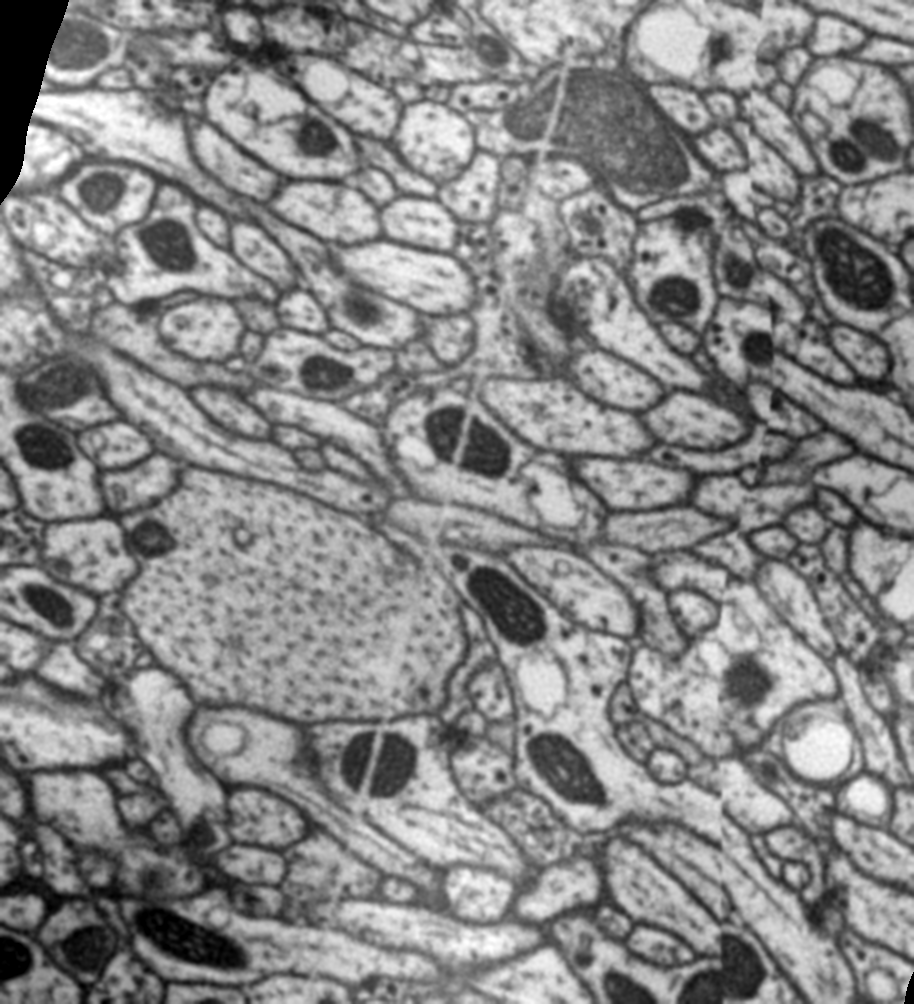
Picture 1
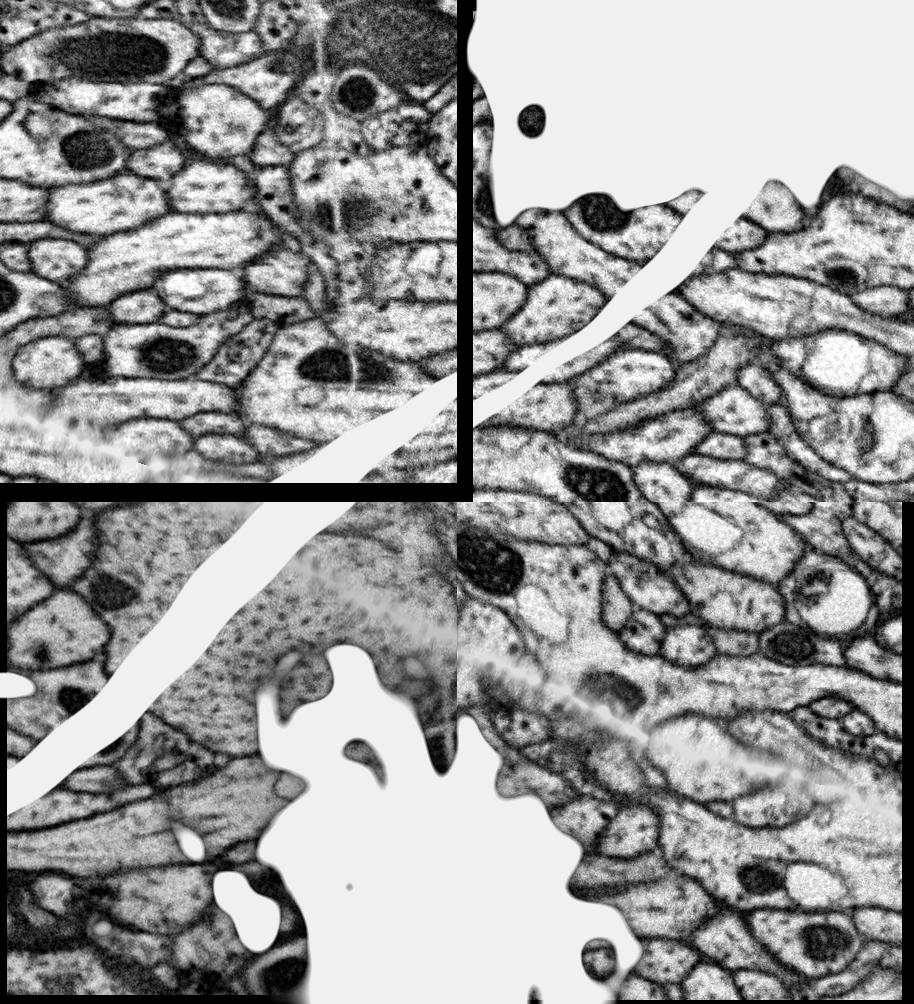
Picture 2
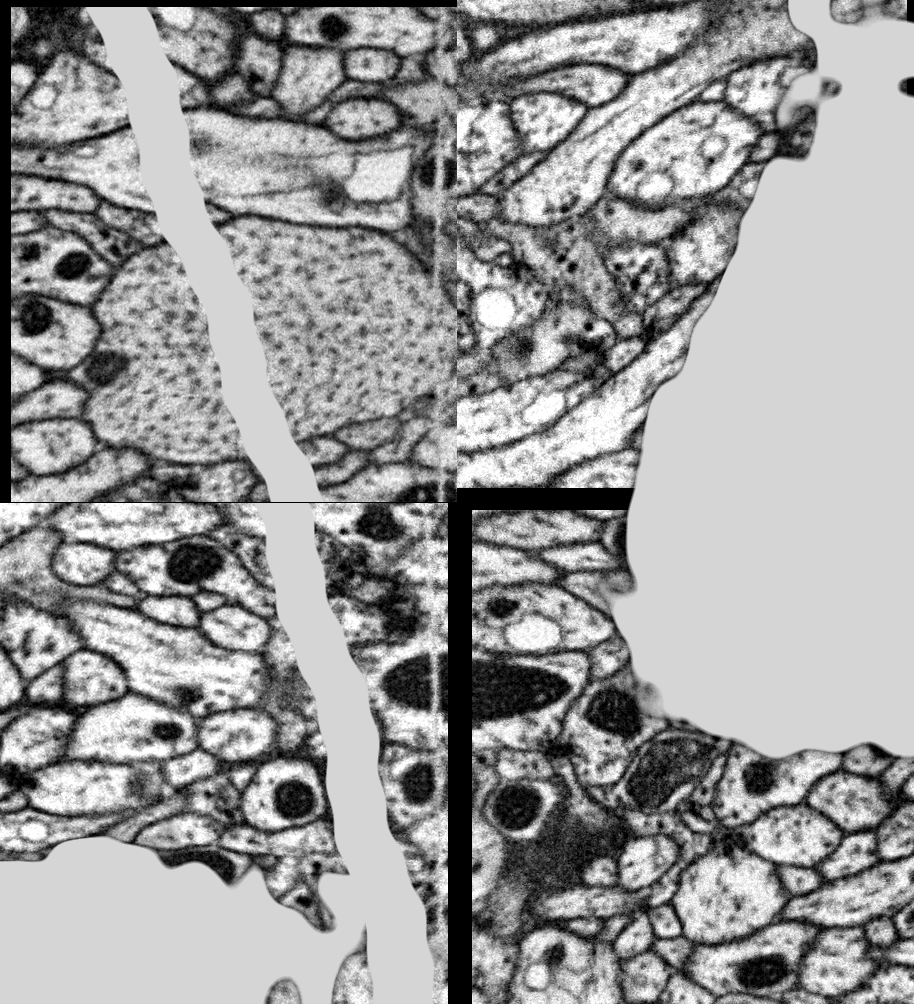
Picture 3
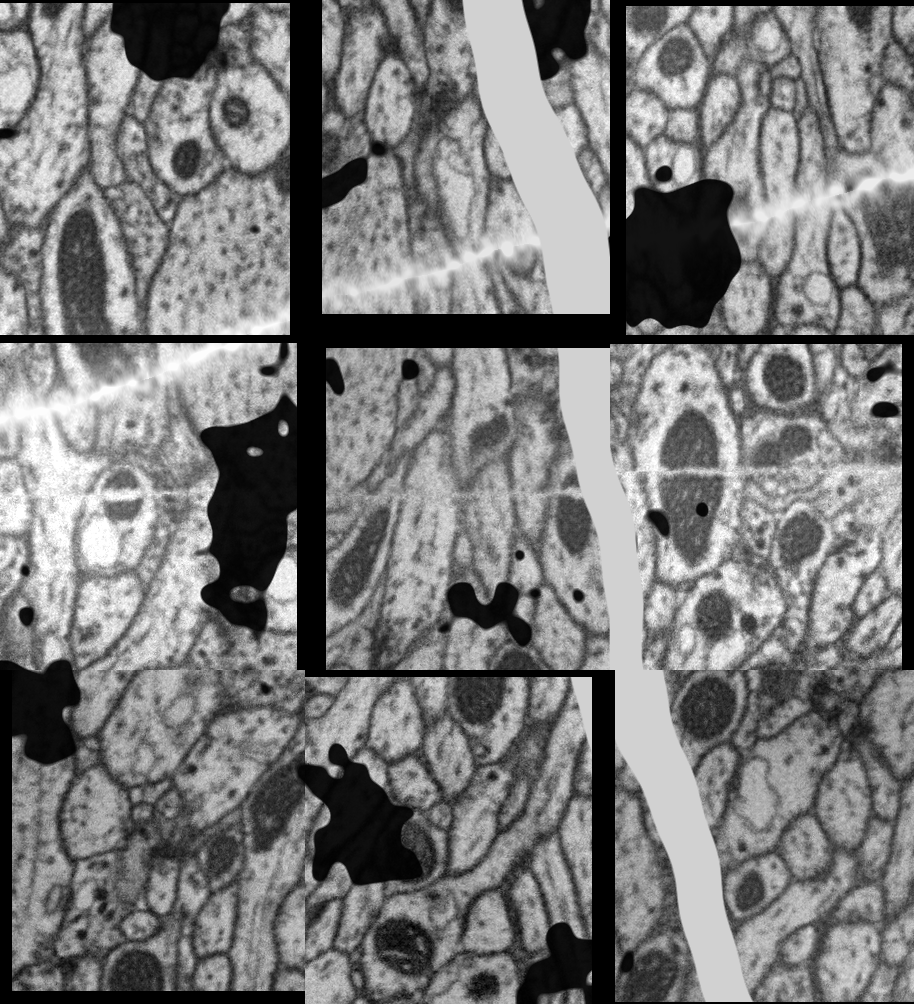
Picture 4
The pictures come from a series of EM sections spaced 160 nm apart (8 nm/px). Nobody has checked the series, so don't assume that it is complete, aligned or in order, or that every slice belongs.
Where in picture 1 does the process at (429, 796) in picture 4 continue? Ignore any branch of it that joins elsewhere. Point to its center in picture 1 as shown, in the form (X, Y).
(776, 542)

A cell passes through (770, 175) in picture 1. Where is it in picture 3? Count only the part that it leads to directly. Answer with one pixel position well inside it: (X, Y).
(644, 860)

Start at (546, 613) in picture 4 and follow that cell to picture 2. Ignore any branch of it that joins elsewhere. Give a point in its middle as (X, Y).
(555, 307)

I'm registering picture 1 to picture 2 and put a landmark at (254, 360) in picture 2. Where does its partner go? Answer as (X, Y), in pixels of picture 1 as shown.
(377, 400)

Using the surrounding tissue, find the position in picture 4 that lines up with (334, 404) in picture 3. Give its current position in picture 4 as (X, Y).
(379, 383)

